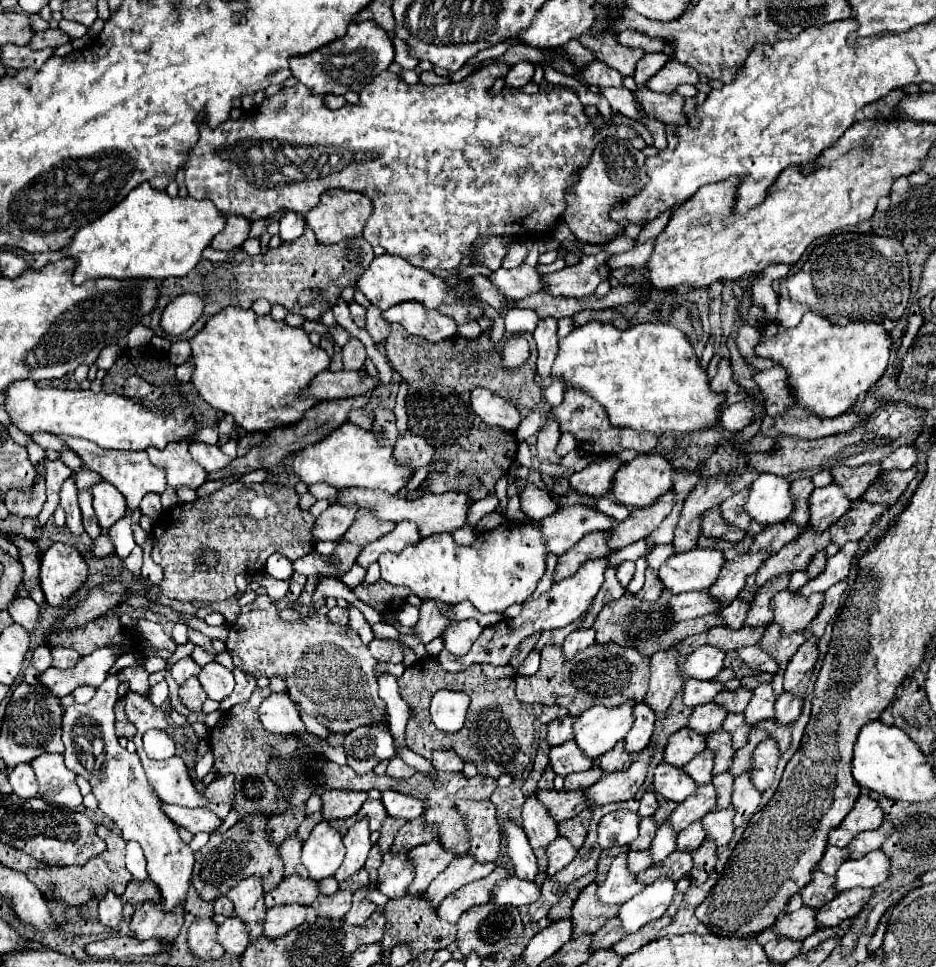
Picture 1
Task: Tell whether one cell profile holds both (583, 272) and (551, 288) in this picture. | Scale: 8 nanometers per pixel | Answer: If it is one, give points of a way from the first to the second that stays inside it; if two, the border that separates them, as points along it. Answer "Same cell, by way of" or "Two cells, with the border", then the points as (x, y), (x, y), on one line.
Same cell, by way of (577, 284)

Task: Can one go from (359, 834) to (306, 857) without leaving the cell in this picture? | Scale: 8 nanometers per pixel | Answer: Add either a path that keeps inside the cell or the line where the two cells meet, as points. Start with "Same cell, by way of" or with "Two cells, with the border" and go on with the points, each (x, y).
Two cells, with the border (333, 876), (337, 868), (343, 863), (346, 854), (342, 835)

